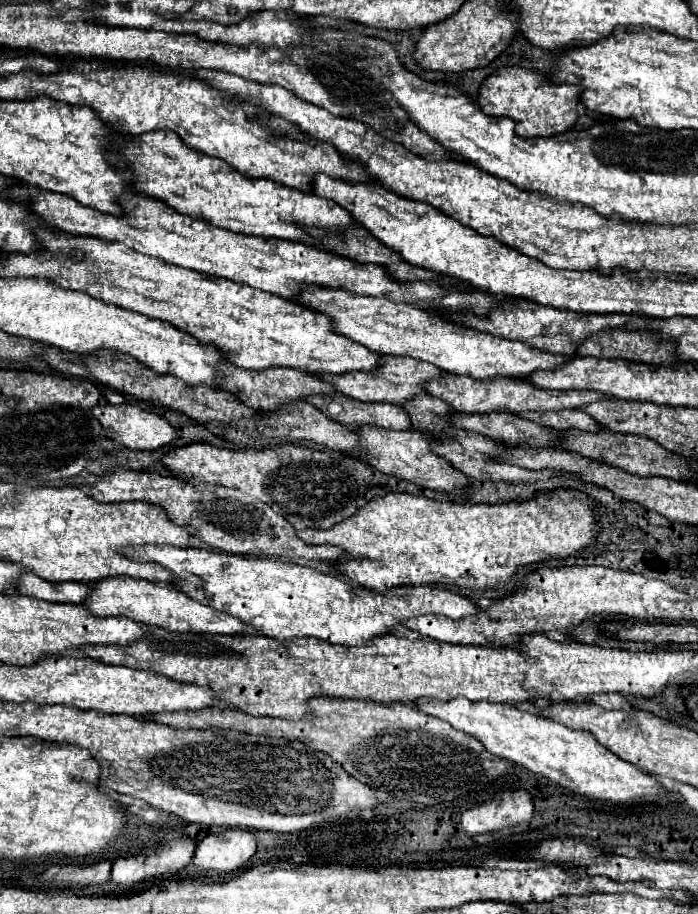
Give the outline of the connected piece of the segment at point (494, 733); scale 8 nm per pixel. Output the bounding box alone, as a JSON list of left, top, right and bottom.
[419,699,671,803]

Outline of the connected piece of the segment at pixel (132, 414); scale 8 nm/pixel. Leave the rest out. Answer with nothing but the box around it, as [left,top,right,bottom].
[93,405,177,451]

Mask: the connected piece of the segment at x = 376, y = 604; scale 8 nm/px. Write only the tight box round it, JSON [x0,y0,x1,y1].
[123,545,481,647]

